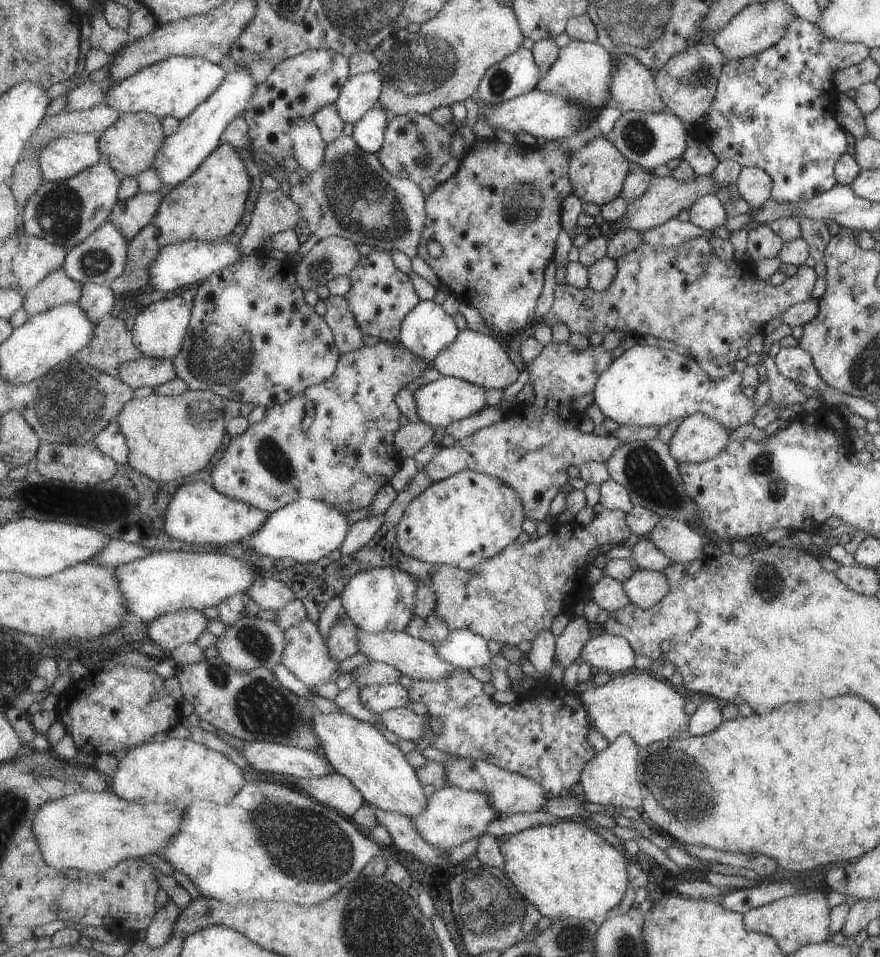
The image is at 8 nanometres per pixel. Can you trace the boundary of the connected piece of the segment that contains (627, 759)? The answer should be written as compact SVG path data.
M622 734L615 738L604 750L597 753L593 761L586 764L581 782L584 798L603 806L633 808L639 811L642 790L639 790L637 784L637 757L637 743L630 735Z

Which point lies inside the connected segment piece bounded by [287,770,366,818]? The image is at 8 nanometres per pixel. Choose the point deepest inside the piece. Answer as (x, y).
(335, 790)

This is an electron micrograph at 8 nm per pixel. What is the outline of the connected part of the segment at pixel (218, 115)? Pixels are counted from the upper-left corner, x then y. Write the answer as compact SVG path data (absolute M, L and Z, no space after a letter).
M243 68L241 71L228 73L225 82L207 102L198 106L189 117L180 120L175 134L167 137L154 160L155 170L158 171L159 178L164 184L177 186L206 161L206 158L220 145L225 129L239 115L247 114L251 97L258 92L259 85L251 73L247 74L247 70L243 71Z

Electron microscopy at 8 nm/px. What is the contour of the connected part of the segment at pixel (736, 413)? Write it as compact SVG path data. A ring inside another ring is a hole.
M634 344L618 358L613 359L596 382L594 400L603 416L617 422L618 425L642 427L656 426L659 428L672 420L689 417L693 413L701 413L715 422L722 423L727 430L739 428L741 424L749 423L756 412L753 398L747 400L739 390L741 372L733 371L723 378L712 379L709 374L689 355L681 355L674 350L661 349L655 346Z

